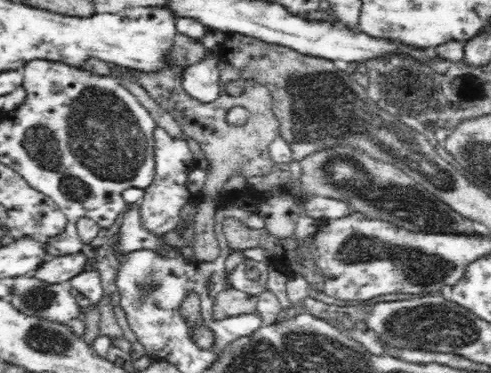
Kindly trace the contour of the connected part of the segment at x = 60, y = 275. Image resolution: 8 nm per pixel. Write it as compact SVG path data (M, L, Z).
M79 251L67 256L55 257L53 260L43 262L33 272L33 277L49 284L59 284L65 280L71 280L73 276L85 271L87 256Z

